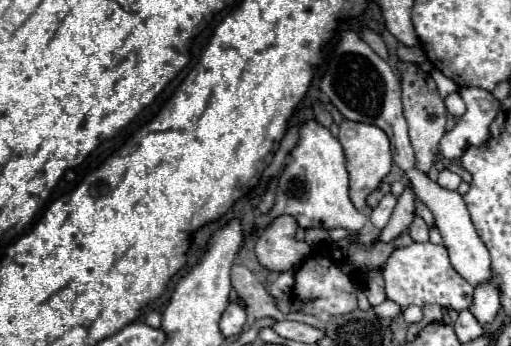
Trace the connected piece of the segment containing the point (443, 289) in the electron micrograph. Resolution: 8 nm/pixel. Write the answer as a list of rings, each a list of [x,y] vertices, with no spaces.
[[[427,241],[399,247],[385,261],[381,275],[385,281],[387,299],[395,301],[401,311],[405,311],[409,305],[425,307],[429,303],[437,303],[459,313],[463,309],[469,309],[469,305],[473,303],[473,287],[463,281],[463,277],[459,277],[459,273],[451,267],[445,245],[433,245]]]

